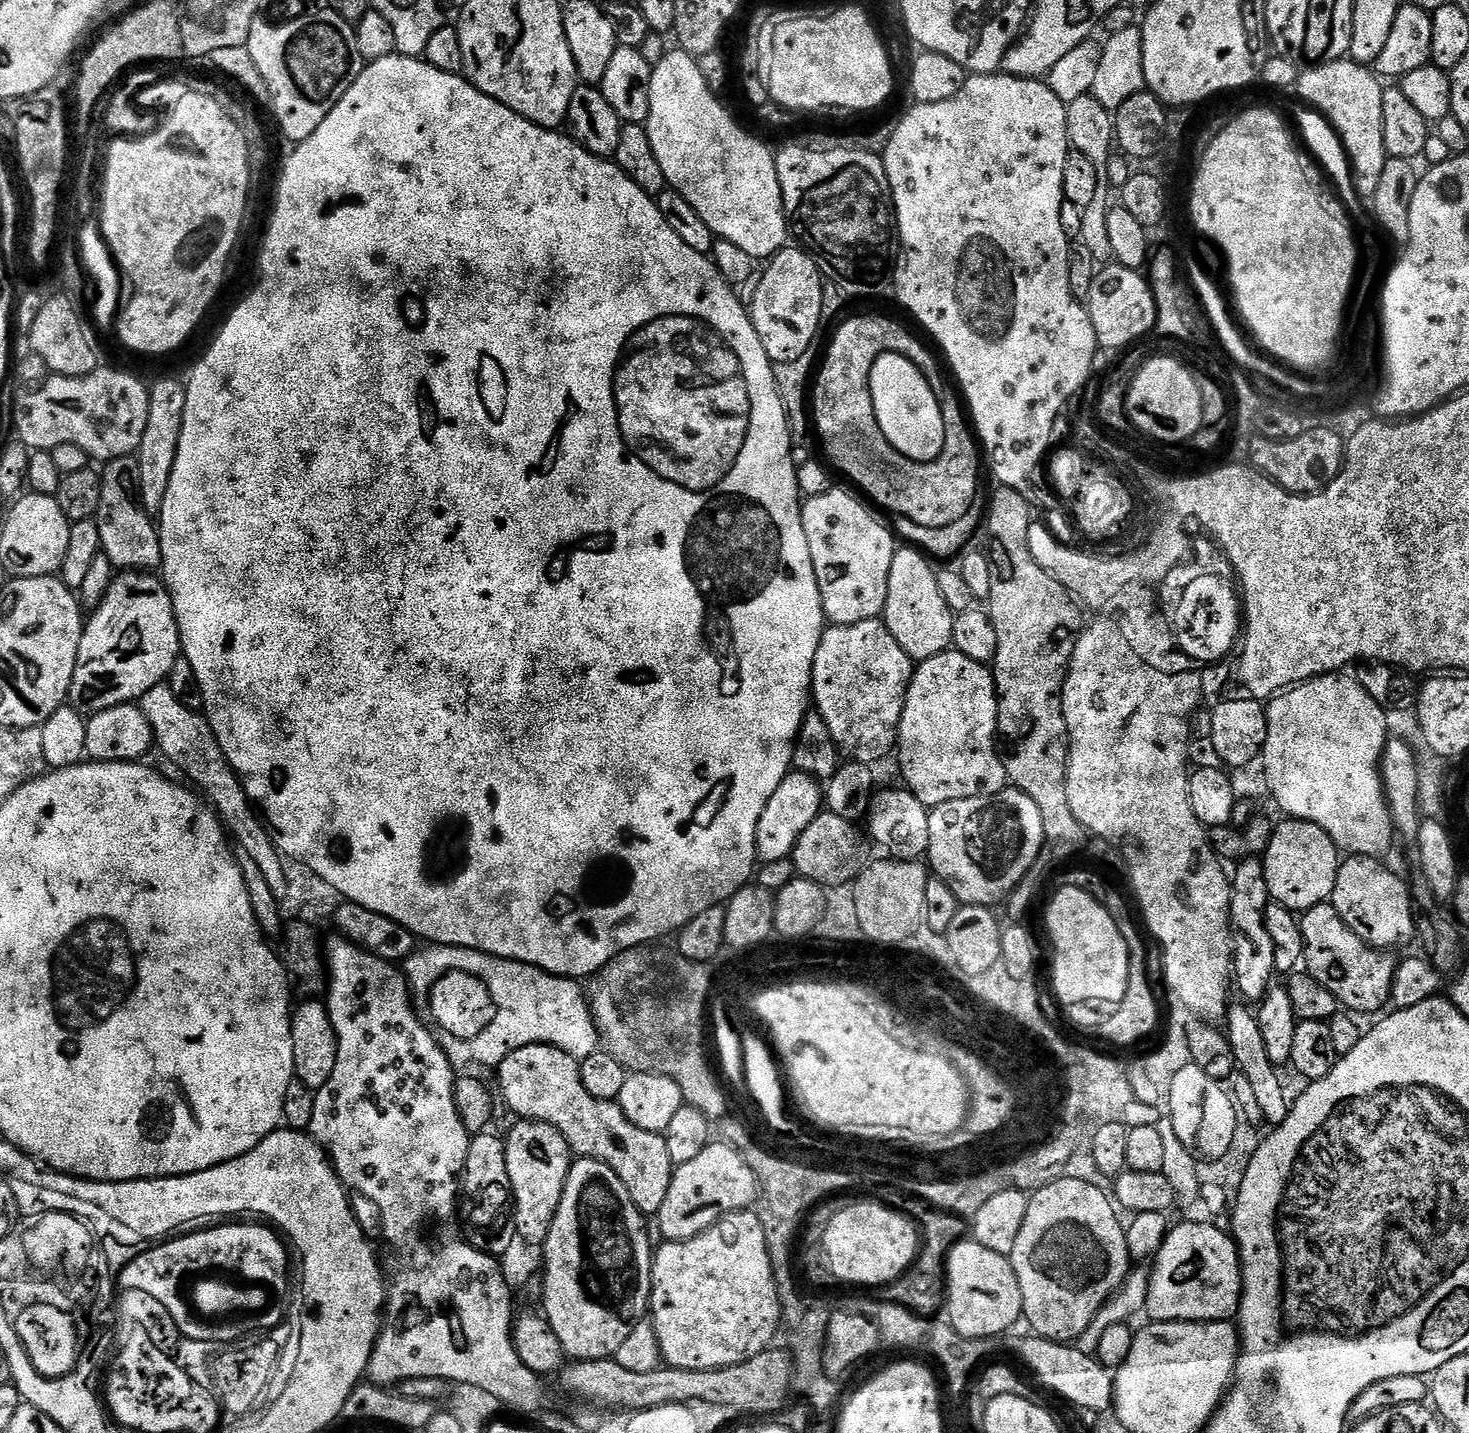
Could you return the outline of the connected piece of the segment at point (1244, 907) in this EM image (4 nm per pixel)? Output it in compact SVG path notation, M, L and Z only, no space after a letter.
M1251 859L1239 861L1236 872L1232 874L1232 896L1231 896L1231 930L1233 942L1233 983L1239 988L1242 997L1249 1003L1256 1004L1264 999L1268 989L1272 986L1272 976L1275 977L1274 966L1274 942L1270 938L1270 932L1266 929L1265 910L1271 901L1269 888L1266 886L1265 870L1263 861Z

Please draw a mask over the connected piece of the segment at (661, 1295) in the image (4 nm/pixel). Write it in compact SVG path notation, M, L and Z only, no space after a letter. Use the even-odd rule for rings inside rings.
M745 1210L743 1212L731 1212L726 1214L710 1230L698 1234L689 1240L670 1240L661 1243L655 1249L652 1257L652 1303L650 1305L650 1323L656 1331L656 1337L660 1342L660 1355L663 1363L669 1368L678 1370L718 1370L719 1368L729 1368L738 1366L758 1354L767 1352L772 1340L776 1336L776 1331L782 1328L782 1309L780 1306L780 1292L776 1288L776 1279L772 1273L772 1263L770 1254L766 1246L766 1234L760 1221L759 1215L755 1211Z

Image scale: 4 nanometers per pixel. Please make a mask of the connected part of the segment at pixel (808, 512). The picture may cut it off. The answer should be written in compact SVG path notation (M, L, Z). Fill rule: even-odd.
M834 486L826 494L807 497L800 509L802 530L806 530L810 558L818 578L824 618L832 626L883 617L886 590L890 586L890 562L894 562L898 547L893 529L889 525L887 528L871 512L873 509L859 495L856 496Z

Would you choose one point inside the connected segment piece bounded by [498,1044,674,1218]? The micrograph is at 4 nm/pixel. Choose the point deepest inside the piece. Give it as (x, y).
(542, 1083)

